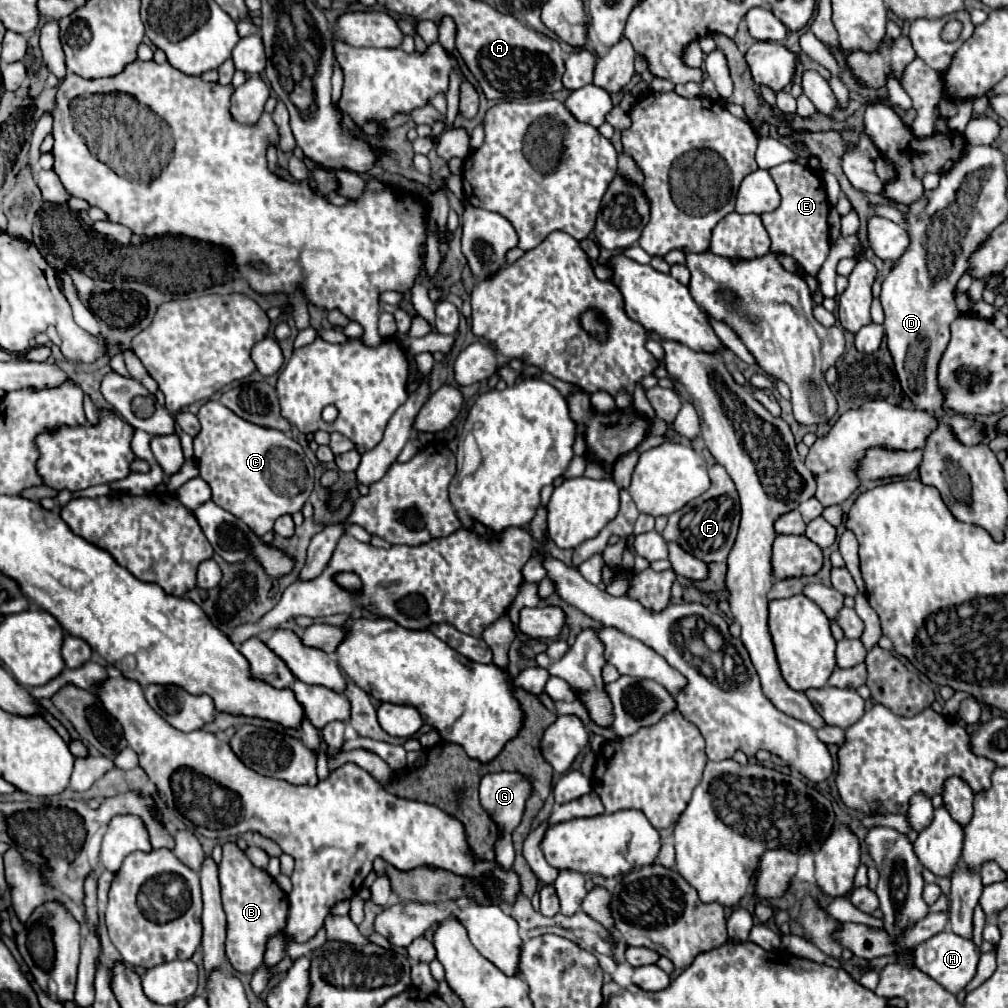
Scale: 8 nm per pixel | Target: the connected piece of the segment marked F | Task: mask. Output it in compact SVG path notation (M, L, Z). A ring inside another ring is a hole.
M713 465L709 469L709 477L711 477L711 487L703 495L699 495L697 499L689 501L683 509L669 515L669 523L663 531L663 539L679 543L687 553L691 553L693 557L705 563L711 561L721 563L727 559L737 539L741 507L739 507L737 489L721 465Z

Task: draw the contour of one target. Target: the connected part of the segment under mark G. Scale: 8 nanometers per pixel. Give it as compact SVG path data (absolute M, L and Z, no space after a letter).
M499 772L481 779L481 805L499 825L511 833L521 821L525 803L532 793L530 781L517 772Z

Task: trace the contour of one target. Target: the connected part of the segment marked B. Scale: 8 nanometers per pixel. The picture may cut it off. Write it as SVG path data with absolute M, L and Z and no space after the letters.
M231 841L223 845L223 859L219 863L219 881L223 909L227 915L227 941L225 953L229 963L239 973L253 973L263 965L267 941L275 935L285 933L289 899L277 885L277 881L263 869L251 865L245 853Z

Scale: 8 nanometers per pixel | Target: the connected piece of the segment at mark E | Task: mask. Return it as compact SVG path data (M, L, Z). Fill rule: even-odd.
M787 161L781 165L775 165L769 169L779 195L781 195L781 205L771 211L763 213L763 225L771 237L771 249L773 253L787 253L793 255L801 269L805 273L817 275L819 267L829 255L829 225L827 225L827 211L829 211L829 201L825 193L825 183L823 179L813 173L811 167Z

